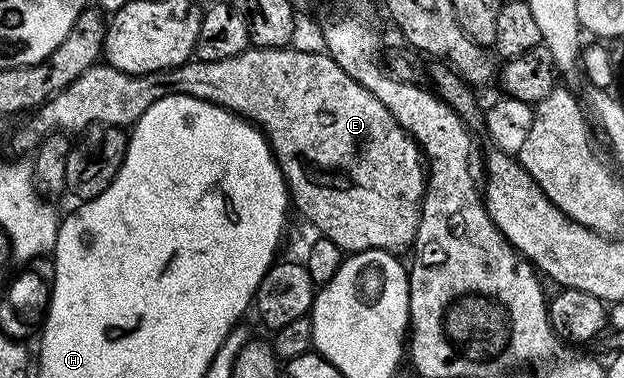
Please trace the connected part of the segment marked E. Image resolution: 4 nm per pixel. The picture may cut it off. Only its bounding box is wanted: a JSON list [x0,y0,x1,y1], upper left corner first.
[19,45,427,253]

